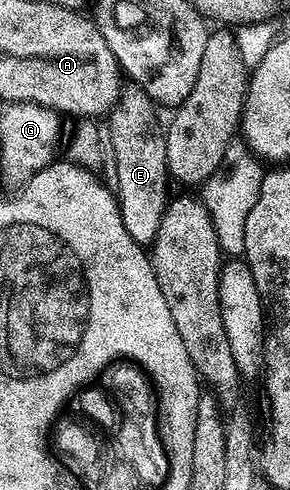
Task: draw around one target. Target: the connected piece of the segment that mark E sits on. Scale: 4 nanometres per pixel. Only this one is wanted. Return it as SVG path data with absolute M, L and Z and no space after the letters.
M132 91L132 96L127 95L120 101L119 107L109 114L111 120L111 136L109 132L109 156L115 159L115 184L119 213L125 222L125 230L139 244L151 246L157 238L157 230L161 226L161 218L167 209L169 193L167 193L167 176L169 177L169 165L167 163L167 137L164 125L159 125L155 117L156 105L146 94L141 91Z

